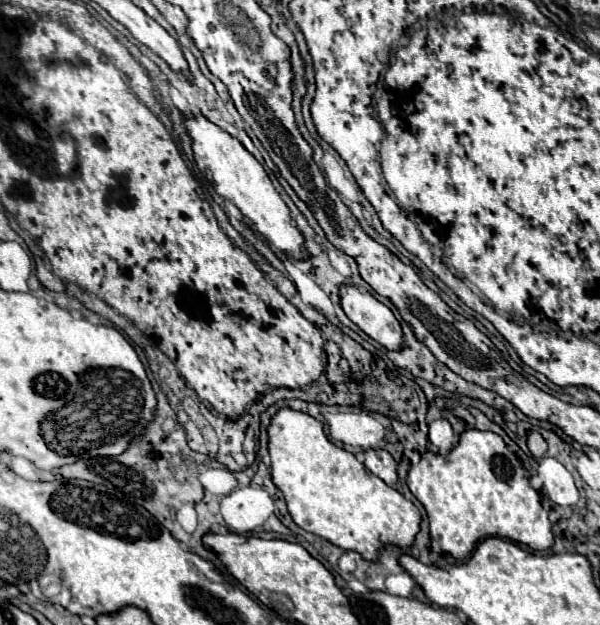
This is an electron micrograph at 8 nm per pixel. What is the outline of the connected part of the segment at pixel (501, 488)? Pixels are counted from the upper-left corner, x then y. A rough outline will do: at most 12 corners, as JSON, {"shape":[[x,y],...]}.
{"shape":[[493,431],[427,451],[407,485],[455,559],[553,531],[521,461]]}

